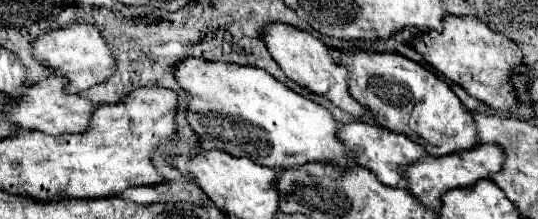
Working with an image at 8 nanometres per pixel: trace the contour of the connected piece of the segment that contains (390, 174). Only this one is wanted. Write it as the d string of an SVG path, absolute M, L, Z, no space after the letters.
M352 122L352 124L344 124L338 130L338 136L342 136L342 142L348 148L358 150L358 164L366 166L370 172L374 172L378 176L378 180L386 186L394 186L394 188L408 188L408 180L406 176L400 172L400 168L406 168L414 162L418 162L420 158L430 156L426 152L426 148L422 144L412 142L410 138L390 132L384 126L378 124L370 124L370 122Z

